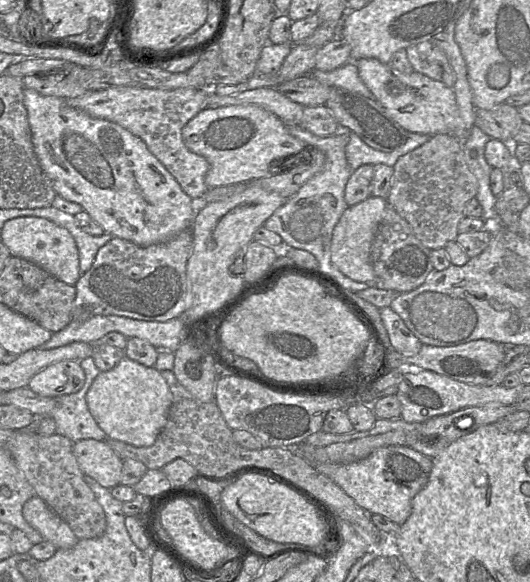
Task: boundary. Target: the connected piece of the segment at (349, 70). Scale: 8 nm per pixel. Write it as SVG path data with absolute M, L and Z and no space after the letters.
M349 61L345 65L332 71L322 71L314 69L309 74L314 79L326 84L329 87L345 89L352 93L374 99L372 92L364 84L358 74L358 69L354 62Z

